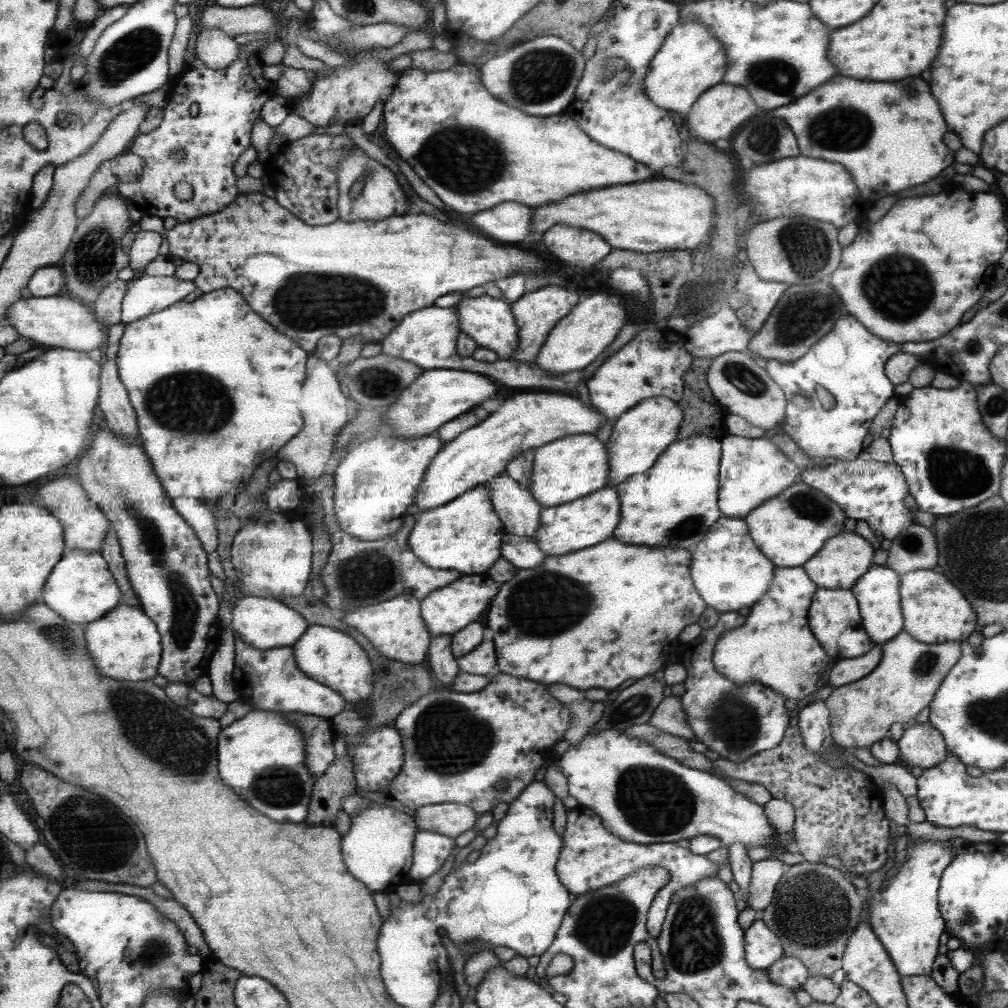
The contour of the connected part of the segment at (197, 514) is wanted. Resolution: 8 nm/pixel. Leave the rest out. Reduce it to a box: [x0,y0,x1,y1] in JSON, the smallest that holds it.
[173,497,220,551]

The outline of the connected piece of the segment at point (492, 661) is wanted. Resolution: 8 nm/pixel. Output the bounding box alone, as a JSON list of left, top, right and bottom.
[457,640,497,676]

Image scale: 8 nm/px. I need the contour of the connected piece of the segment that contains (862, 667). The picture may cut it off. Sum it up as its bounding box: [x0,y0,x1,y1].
[829,644,883,687]

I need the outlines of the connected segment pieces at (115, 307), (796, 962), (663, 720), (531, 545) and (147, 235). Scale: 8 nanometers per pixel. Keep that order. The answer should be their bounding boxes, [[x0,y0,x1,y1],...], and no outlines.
[[94,280,130,327],[766,954,809,992],[648,695,694,740],[504,532,549,569],[129,230,163,275]]

